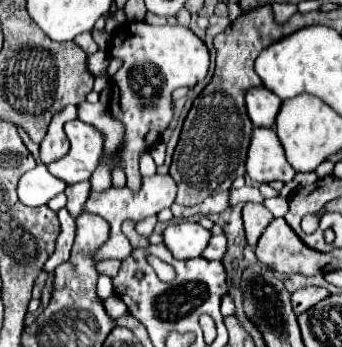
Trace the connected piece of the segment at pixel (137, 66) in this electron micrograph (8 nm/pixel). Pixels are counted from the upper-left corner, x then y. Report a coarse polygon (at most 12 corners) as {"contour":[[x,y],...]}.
{"contour":[[119,25],[109,55],[115,153],[139,189],[139,155],[173,117],[171,93],[209,69],[187,27]]}

